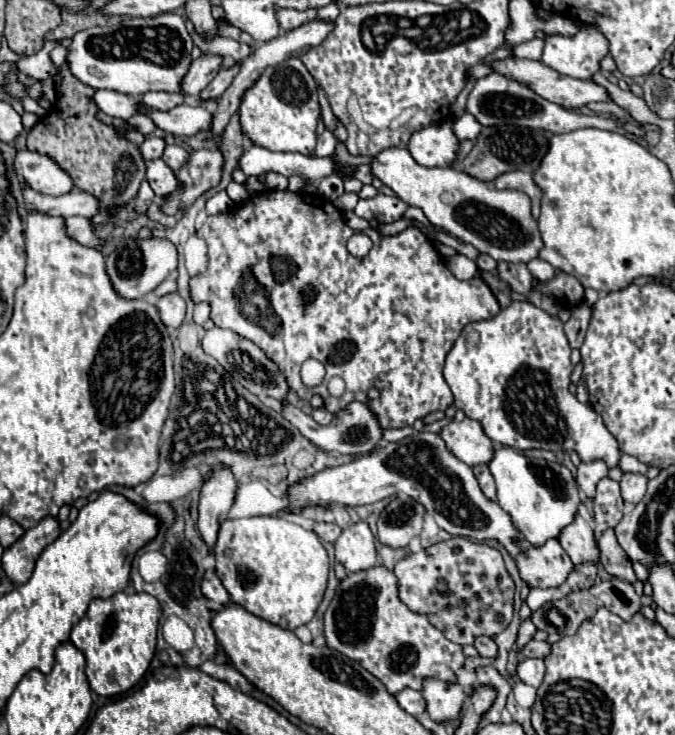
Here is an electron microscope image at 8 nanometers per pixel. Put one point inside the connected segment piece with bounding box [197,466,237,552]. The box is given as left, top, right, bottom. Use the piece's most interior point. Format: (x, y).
(217, 495)

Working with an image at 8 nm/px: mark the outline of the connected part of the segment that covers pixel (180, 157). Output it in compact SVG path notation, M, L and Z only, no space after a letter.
M167 146L165 148L165 154L163 154L163 160L165 160L165 164L171 168L171 170L181 170L183 168L183 164L187 162L187 158L189 158L189 152L185 150L185 148L181 148L181 146Z

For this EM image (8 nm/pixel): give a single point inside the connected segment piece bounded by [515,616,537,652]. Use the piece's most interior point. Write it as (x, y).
(527, 630)

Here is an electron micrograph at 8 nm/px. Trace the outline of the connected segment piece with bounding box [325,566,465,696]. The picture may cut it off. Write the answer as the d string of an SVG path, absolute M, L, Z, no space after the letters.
M375 566L349 574L325 612L325 638L331 650L359 662L395 696L403 688L423 690L425 678L457 682L457 670L465 662L461 646L449 642L423 614L413 614L397 598L393 572Z

